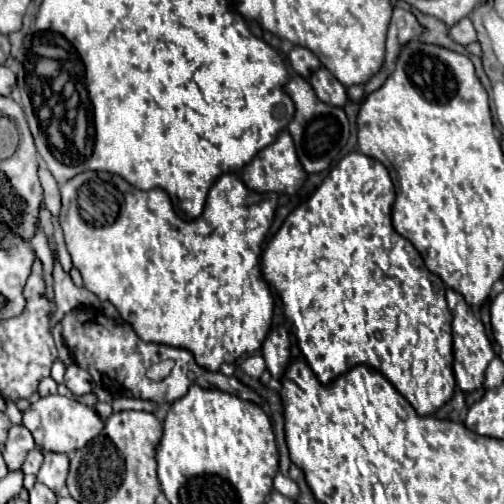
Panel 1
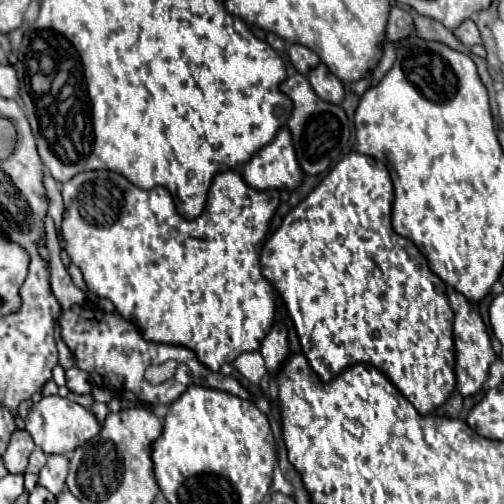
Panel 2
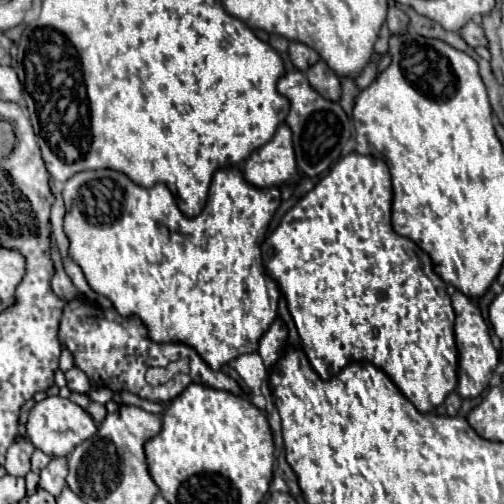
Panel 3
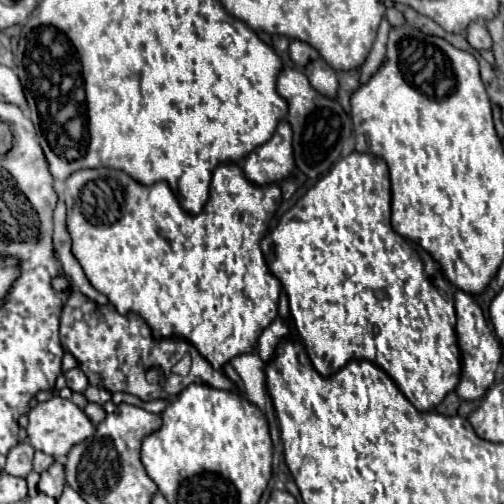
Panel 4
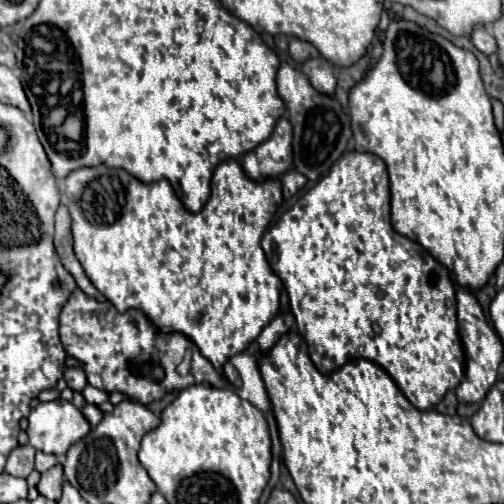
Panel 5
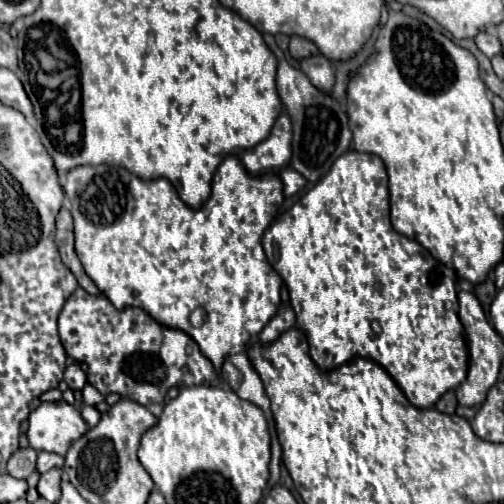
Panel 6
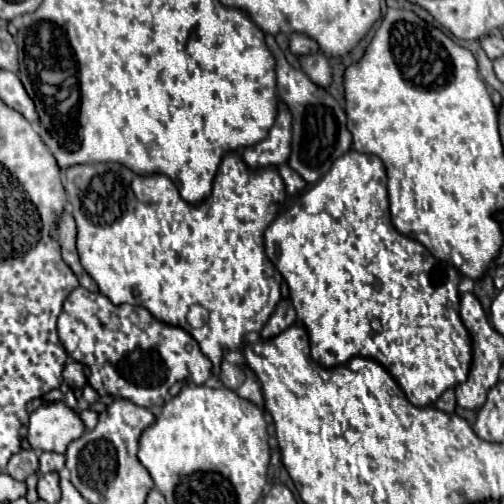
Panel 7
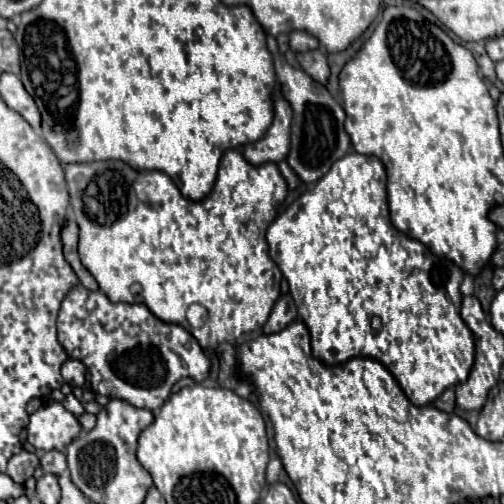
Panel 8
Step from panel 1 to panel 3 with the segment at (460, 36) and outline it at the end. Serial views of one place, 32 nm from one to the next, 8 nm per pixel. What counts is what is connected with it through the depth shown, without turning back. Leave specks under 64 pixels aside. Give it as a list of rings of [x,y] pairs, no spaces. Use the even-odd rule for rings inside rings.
[[[468,22],[468,24],[464,24],[464,28],[460,28],[460,36],[464,38],[464,42],[468,44],[468,46],[486,46],[486,38],[484,38],[484,32],[482,32],[482,28],[480,28],[480,24],[476,24],[476,22]]]

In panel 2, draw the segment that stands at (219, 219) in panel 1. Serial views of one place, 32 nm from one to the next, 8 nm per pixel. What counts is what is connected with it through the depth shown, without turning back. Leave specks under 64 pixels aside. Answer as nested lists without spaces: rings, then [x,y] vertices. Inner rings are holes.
[[[98,170],[98,172],[80,172],[76,174],[72,180],[62,184],[62,198],[64,198],[64,214],[62,214],[62,236],[66,242],[66,252],[70,254],[70,260],[74,266],[80,268],[84,282],[88,286],[90,292],[94,292],[98,298],[108,298],[120,316],[124,316],[124,320],[136,320],[138,328],[142,330],[142,336],[150,342],[162,342],[162,344],[174,344],[174,346],[184,346],[190,348],[196,356],[198,362],[204,364],[208,370],[218,372],[222,364],[232,364],[240,354],[244,352],[256,352],[260,348],[260,342],[264,340],[264,336],[268,334],[268,330],[272,328],[272,320],[274,320],[274,310],[276,310],[276,294],[272,284],[262,276],[260,270],[260,248],[264,244],[266,232],[270,228],[272,216],[278,208],[280,196],[276,190],[254,190],[250,188],[242,176],[234,170],[228,172],[220,172],[208,192],[208,202],[204,212],[194,218],[194,220],[184,220],[178,212],[176,206],[172,202],[172,196],[166,188],[156,186],[152,190],[142,190],[134,184],[130,184],[124,176],[116,174],[116,172],[108,172],[108,170]]]

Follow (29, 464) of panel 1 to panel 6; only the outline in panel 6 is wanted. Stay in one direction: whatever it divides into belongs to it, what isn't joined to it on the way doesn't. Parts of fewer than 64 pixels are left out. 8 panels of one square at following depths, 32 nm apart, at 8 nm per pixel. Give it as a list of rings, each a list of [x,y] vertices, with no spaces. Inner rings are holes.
[[[38,452],[38,462],[36,462],[36,470],[38,472],[48,472],[50,468],[62,466],[64,458],[60,458],[58,454],[50,454],[50,452]]]

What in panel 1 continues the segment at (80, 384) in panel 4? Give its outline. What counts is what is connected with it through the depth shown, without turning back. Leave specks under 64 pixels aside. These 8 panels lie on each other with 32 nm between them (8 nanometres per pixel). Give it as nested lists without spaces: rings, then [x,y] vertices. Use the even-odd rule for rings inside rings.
[[[70,364],[66,368],[66,374],[64,374],[64,382],[68,386],[68,390],[74,394],[74,396],[84,396],[92,390],[90,382],[92,382],[92,376],[80,368],[78,364]]]

